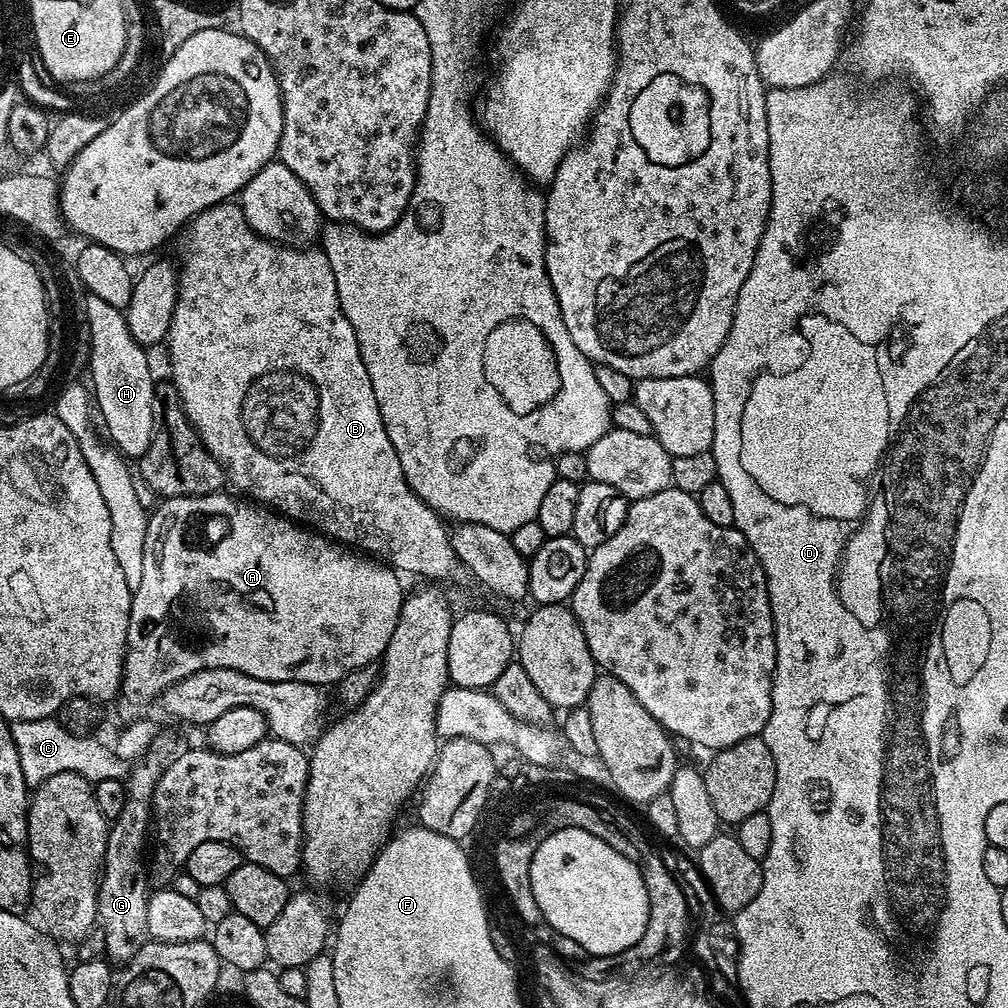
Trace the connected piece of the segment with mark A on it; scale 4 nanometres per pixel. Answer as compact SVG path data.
M221 490L205 496L170 496L161 499L156 509L151 509L146 526L146 559L142 565L142 578L132 590L124 676L120 680L120 690L114 700L116 716L121 720L121 725L125 726L147 717L150 712L148 707L155 700L157 703L171 684L207 668L229 668L242 674L250 674L250 678L262 678L270 682L339 685L354 670L367 664L376 664L384 655L390 642L390 634L394 634L394 626L398 626L398 614L404 605L406 589L400 585L401 577L389 565L377 562L367 555L357 554L351 547L341 546L329 537L289 520L287 516L267 506L249 502L239 495L227 496L226 493L227 491Z

